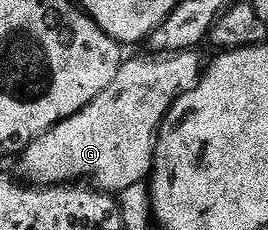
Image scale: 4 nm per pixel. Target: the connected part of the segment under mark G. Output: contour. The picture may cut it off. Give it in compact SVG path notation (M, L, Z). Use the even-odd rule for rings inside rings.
M195 50L177 51L169 54L167 57L152 57L156 59L128 59L125 58L121 62L118 69L118 77L114 77L114 81L110 81L110 85L106 85L106 89L102 89L102 93L98 93L98 97L94 97L94 101L90 101L90 105L86 105L78 113L74 113L68 119L55 123L50 130L42 133L42 137L38 137L25 151L20 152L18 162L20 162L19 178L28 185L43 185L45 187L58 187L61 185L72 185L77 181L87 181L95 190L105 193L119 193L124 189L128 189L130 185L138 185L145 182L152 173L152 154L156 151L156 137L160 129L161 123L168 110L172 108L176 99L184 94L184 92L194 89L199 83L202 74L202 62L196 56Z

